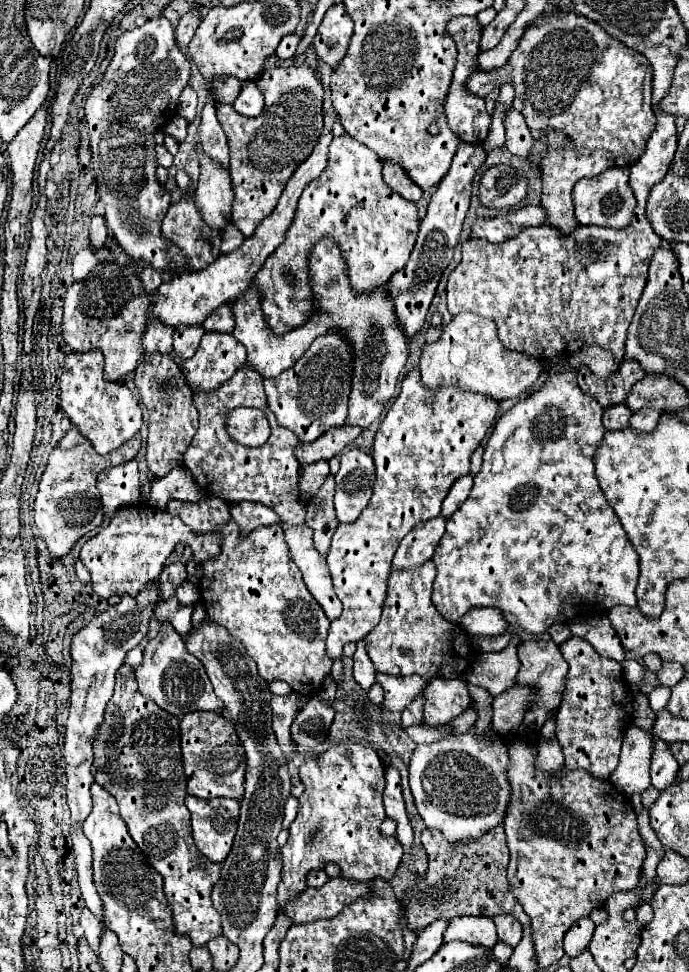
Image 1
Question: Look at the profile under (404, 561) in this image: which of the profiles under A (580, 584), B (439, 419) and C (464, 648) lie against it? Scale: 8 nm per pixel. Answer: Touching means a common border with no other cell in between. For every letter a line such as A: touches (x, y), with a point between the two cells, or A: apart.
A: touches (439, 539)
B: touches (405, 536)
C: touches (412, 568)

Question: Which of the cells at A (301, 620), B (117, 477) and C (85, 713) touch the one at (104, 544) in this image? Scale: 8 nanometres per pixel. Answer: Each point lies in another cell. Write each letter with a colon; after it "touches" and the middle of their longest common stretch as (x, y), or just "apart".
A: touches (219, 548)
B: touches (124, 506)
C: touches (139, 591)

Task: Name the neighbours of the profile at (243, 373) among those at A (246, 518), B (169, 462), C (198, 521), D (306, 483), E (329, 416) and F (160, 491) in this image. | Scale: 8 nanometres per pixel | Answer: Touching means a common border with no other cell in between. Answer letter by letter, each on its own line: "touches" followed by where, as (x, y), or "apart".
A: touches (261, 504)
B: touches (197, 427)
C: touches (219, 498)
D: touches (298, 484)
E: touches (274, 414)
F: touches (194, 479)

